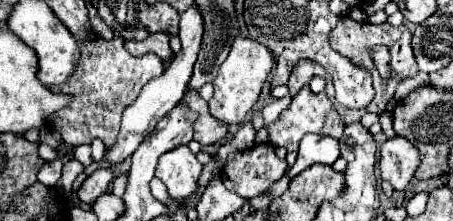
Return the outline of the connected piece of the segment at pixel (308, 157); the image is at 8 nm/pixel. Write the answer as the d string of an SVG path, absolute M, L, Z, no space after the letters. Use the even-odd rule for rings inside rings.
M306 135L300 141L298 159L290 171L290 177L296 177L298 173L302 173L304 169L308 169L310 165L316 165L316 163L332 165L338 157L340 157L338 139L330 139L330 137L322 137L322 135Z

